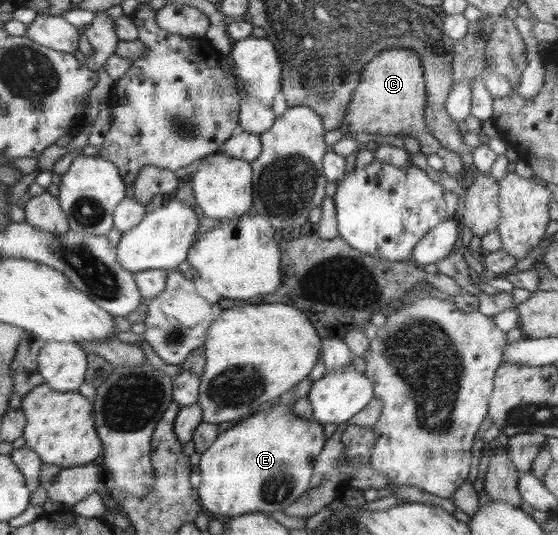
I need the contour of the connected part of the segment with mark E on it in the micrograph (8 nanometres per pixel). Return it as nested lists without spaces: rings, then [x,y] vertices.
[[[278,405],[266,408],[259,414],[251,415],[225,432],[202,453],[198,463],[201,484],[196,488],[200,503],[206,513],[222,514],[228,517],[247,513],[275,512],[285,510],[309,489],[314,474],[314,462],[325,444],[324,425],[315,419],[304,419],[293,413],[290,406]]]

